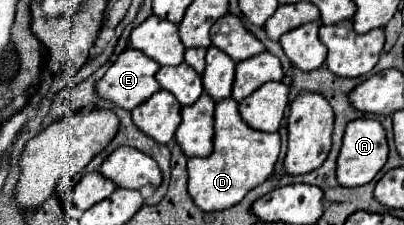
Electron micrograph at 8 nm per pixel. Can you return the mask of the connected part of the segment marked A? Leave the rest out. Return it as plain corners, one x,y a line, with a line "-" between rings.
356,119
350,121
344,133
344,143
338,155
338,181
344,187
360,187
370,183
388,159
388,139
380,121
376,119

